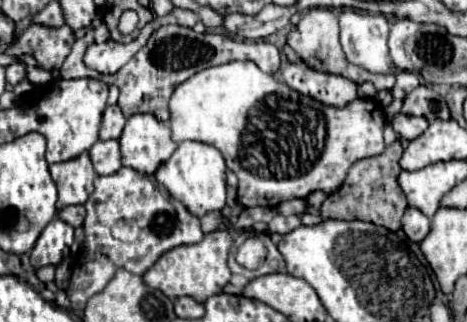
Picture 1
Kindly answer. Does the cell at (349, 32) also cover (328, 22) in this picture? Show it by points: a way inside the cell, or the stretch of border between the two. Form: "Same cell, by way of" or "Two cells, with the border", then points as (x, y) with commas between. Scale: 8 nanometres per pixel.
Two cells, with the border (338, 12), (339, 41), (348, 62), (361, 66), (368, 70), (368, 72), (372, 72), (372, 74), (387, 74), (391, 71)

